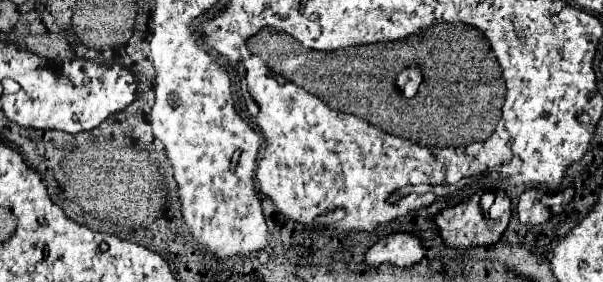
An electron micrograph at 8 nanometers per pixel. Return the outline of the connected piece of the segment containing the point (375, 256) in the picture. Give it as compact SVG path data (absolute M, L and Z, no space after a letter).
M393 232L375 242L367 256L365 262L369 266L379 266L379 264L395 264L395 266L413 266L423 258L423 246L421 240L409 232Z

